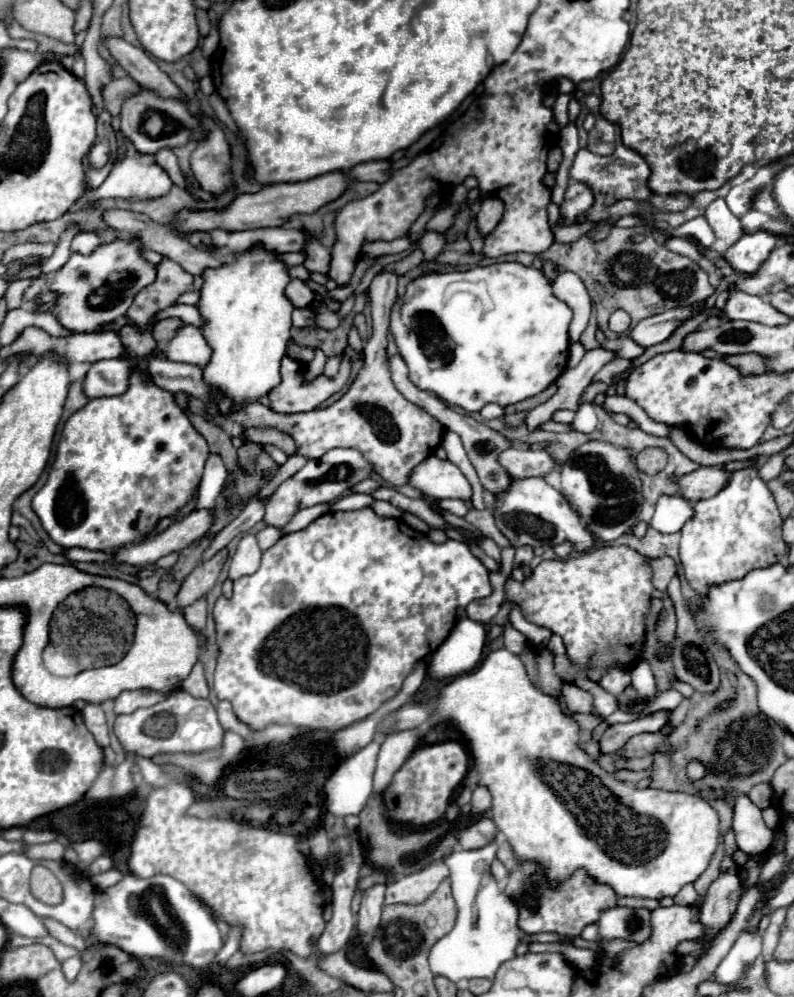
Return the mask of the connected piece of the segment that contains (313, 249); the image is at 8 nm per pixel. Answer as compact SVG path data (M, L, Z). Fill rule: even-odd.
M312 238L312 240L308 242L304 254L306 254L306 262L304 262L306 270L310 270L310 272L320 272L320 274L328 276L330 260L332 260L332 252L330 252L330 248L322 246L320 240Z

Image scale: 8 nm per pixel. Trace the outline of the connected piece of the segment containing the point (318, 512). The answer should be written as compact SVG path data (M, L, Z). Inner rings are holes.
M318 504L318 506L310 506L310 508L304 508L304 510L298 510L290 518L290 522L280 528L280 532L282 532L282 536L286 536L286 534L298 532L298 530L304 530L312 520L316 520L318 516L322 516L326 512L328 512L328 504Z

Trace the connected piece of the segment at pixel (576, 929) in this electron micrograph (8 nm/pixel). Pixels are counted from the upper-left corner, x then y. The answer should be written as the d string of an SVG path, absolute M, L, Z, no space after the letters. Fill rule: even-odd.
M522 860L516 864L504 892L518 906L518 928L522 932L554 932L570 938L578 938L584 926L594 924L604 908L612 908L618 902L616 892L608 884L596 882L584 868L578 868L568 880L552 886L546 870L532 860Z

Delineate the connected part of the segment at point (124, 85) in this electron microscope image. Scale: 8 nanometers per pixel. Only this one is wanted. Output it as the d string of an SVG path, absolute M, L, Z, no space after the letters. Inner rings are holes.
M124 76L124 78L118 78L118 80L112 80L104 90L104 100L106 100L106 108L112 116L118 116L120 110L122 110L122 104L126 102L126 98L134 96L140 92L138 88L140 84L136 80L132 80L130 76Z

